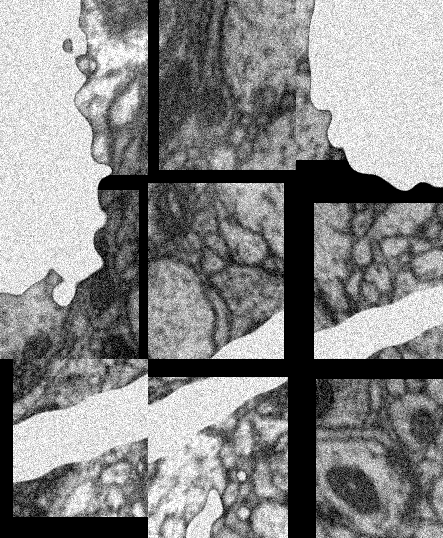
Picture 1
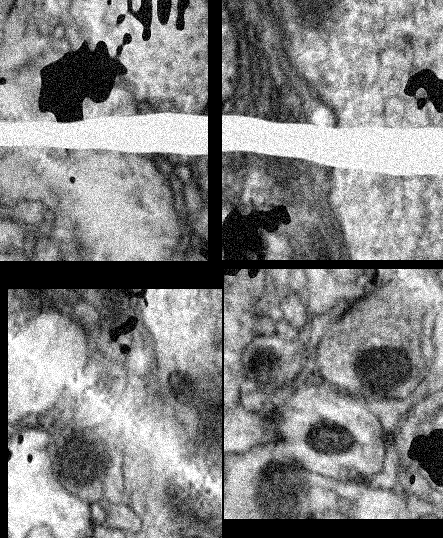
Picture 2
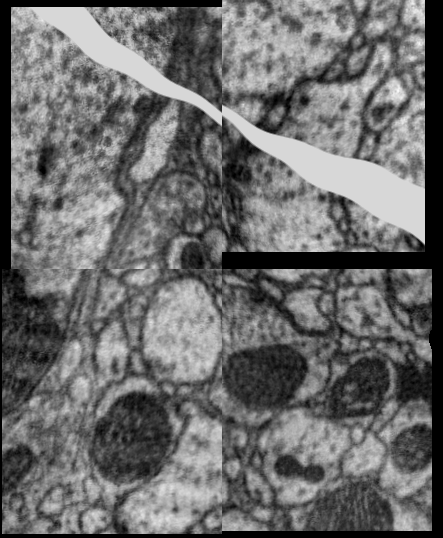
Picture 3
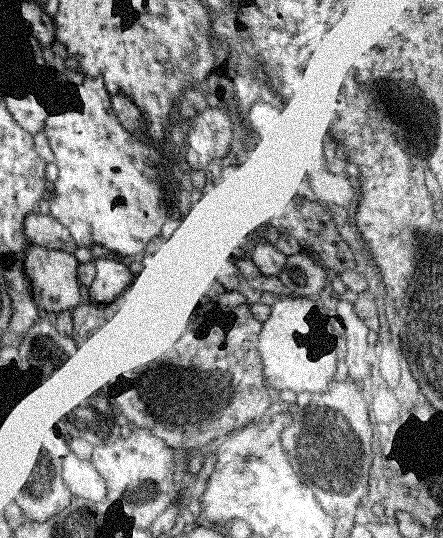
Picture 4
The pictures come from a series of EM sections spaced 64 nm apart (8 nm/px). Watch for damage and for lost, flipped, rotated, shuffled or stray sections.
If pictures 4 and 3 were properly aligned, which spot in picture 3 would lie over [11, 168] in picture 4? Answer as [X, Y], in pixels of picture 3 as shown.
[402, 164]

